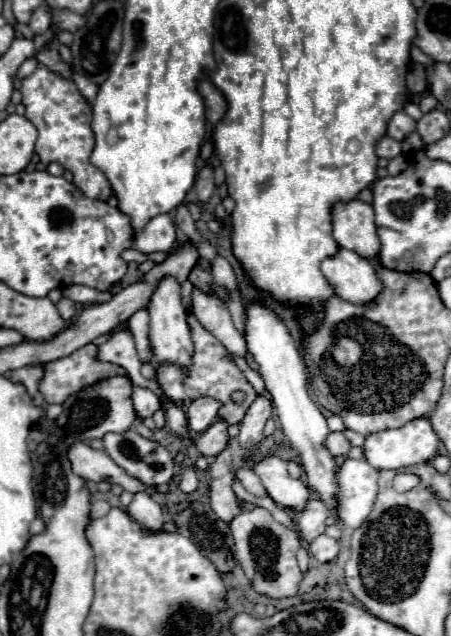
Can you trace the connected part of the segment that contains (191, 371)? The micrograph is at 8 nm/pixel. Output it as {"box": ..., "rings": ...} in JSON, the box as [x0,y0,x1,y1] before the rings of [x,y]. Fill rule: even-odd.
{"box":[157,304,257,426],"rings":[[[189,304],[187,306],[189,310],[189,316],[187,316],[187,324],[191,328],[191,338],[193,338],[193,344],[195,344],[195,352],[191,356],[191,364],[189,368],[181,368],[181,366],[173,366],[169,362],[163,362],[157,366],[157,378],[159,378],[159,384],[161,388],[165,390],[165,396],[173,402],[193,402],[197,398],[203,398],[203,396],[209,396],[209,398],[215,398],[221,402],[221,408],[219,408],[219,414],[217,414],[217,420],[223,420],[227,422],[229,426],[233,424],[239,424],[247,412],[247,408],[255,402],[257,398],[257,392],[255,388],[247,382],[247,378],[243,376],[243,372],[237,368],[237,364],[229,358],[229,350],[197,320],[197,316],[193,314],[193,306]],[[233,390],[243,390],[247,394],[247,400],[243,404],[233,404],[231,402],[231,392]]]}

